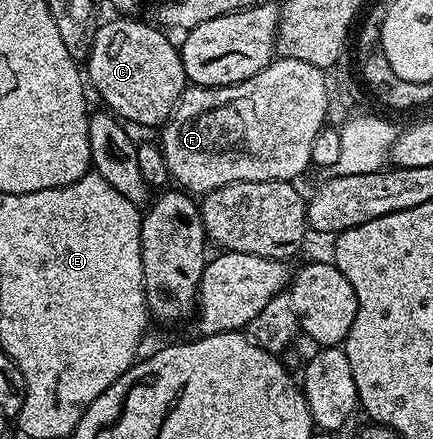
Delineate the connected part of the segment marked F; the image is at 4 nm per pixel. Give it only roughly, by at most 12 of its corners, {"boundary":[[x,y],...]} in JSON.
{"boundary":[[295,57],[187,87],[161,126],[191,195],[311,168]]}

